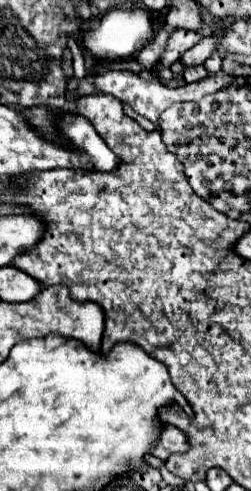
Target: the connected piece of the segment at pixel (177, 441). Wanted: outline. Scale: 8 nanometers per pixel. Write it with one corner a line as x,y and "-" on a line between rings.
162,425
160,437
158,437
156,445
152,447
152,455
166,461
170,453
182,453
186,449
188,449
186,435
174,425

